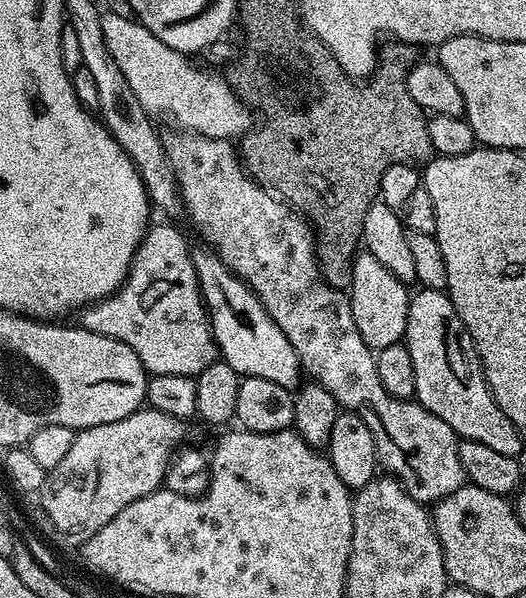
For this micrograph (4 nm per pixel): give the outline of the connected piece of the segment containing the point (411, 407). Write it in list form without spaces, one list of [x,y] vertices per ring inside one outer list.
[[[193,133],[181,134],[167,134],[164,142],[168,161],[172,161],[172,169],[176,173],[184,215],[186,211],[187,217],[194,222],[195,229],[202,234],[202,239],[206,242],[203,244],[256,293],[264,309],[268,309],[272,321],[280,325],[280,333],[292,341],[292,349],[296,349],[296,357],[302,362],[303,372],[311,380],[324,385],[324,389],[336,397],[339,408],[356,413],[364,425],[372,429],[378,462],[387,476],[397,479],[406,492],[423,505],[433,505],[456,493],[456,489],[467,482],[458,456],[458,436],[448,425],[444,425],[444,421],[440,421],[440,417],[436,417],[436,413],[428,413],[428,409],[421,407],[414,399],[392,397],[392,393],[380,385],[375,352],[366,344],[364,337],[360,337],[356,321],[352,321],[349,294],[326,282],[322,274],[316,254],[316,235],[309,222],[289,203],[247,175],[239,148],[231,140],[213,139]]]

